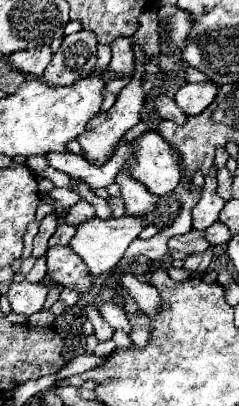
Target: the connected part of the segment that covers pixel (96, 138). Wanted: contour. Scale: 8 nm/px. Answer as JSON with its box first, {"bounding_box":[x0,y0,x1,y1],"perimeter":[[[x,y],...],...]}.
{"bounding_box":[78,72,146,166],"perimeter":[[[136,72],[136,74],[132,76],[130,84],[120,90],[120,94],[118,94],[118,98],[116,98],[116,104],[110,108],[110,112],[98,114],[96,118],[92,118],[92,120],[88,122],[88,128],[86,128],[84,136],[78,138],[78,142],[80,142],[80,146],[84,148],[84,158],[86,158],[90,164],[96,164],[96,166],[104,164],[104,162],[110,158],[110,154],[112,154],[116,142],[124,136],[124,132],[128,132],[130,128],[134,128],[134,126],[142,120],[144,96],[146,96],[146,94],[144,94],[144,88],[142,88],[142,78],[140,78],[140,74]]]}

